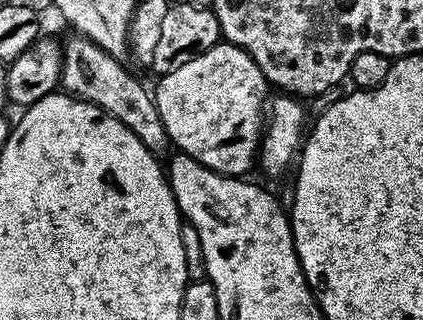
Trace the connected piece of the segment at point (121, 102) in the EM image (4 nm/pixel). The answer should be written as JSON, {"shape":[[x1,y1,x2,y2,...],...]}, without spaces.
{"shape":[[72,36,69,42,63,43,64,63,60,73,60,86,63,93,72,95,73,98,81,98,83,102,94,104,102,108,114,120,126,124,142,144,151,154,157,156,167,155,170,150,166,124,162,124,162,116,158,112,153,91,148,90,124,67,125,63,121,59,110,56,98,48,86,37]]}

